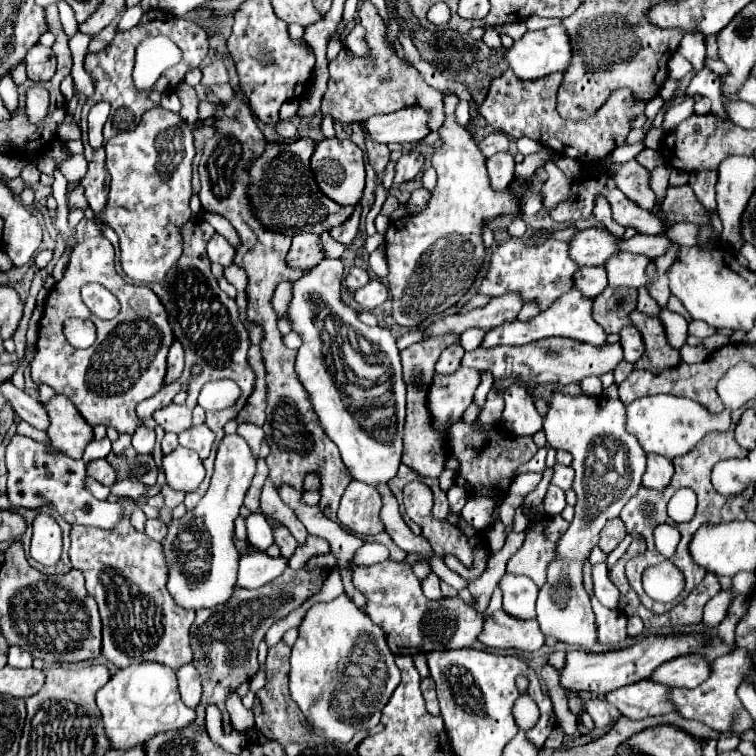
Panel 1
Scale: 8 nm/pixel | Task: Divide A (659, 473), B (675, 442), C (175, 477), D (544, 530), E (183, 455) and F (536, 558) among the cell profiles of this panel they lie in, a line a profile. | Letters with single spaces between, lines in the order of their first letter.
A
B
C E
D F

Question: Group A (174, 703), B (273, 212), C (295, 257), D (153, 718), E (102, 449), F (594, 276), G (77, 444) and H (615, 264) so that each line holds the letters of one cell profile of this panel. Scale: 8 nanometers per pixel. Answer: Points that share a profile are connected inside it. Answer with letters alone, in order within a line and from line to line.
A D
B
C
E
F
G
H

